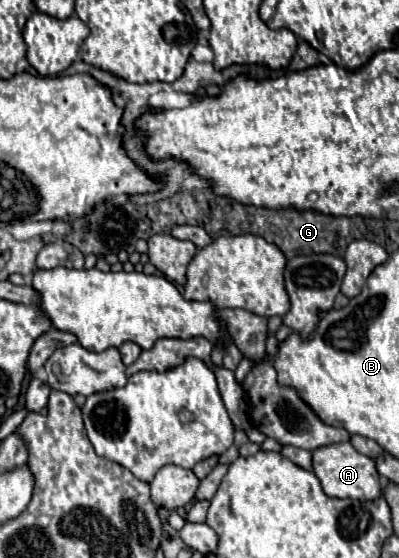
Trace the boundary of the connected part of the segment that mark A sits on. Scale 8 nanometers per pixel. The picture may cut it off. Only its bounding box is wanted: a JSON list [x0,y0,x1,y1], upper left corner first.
[312,442,382,500]

